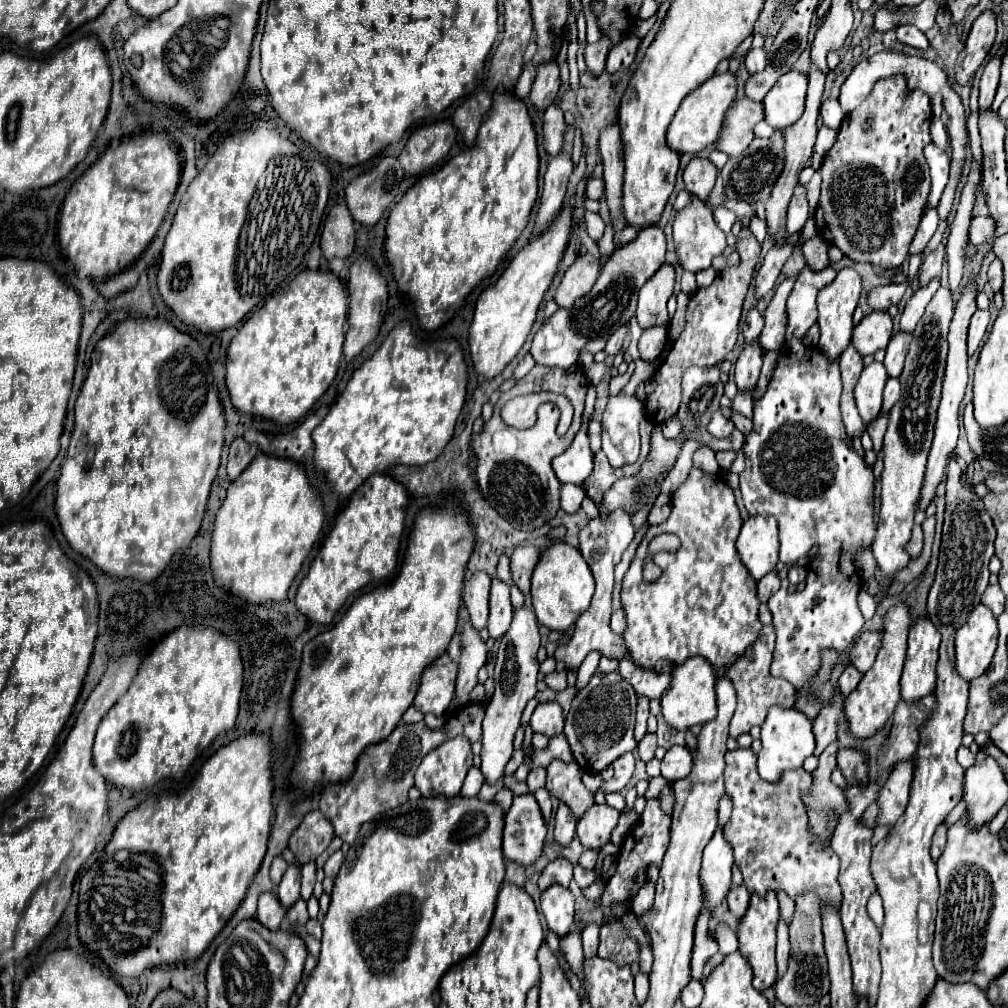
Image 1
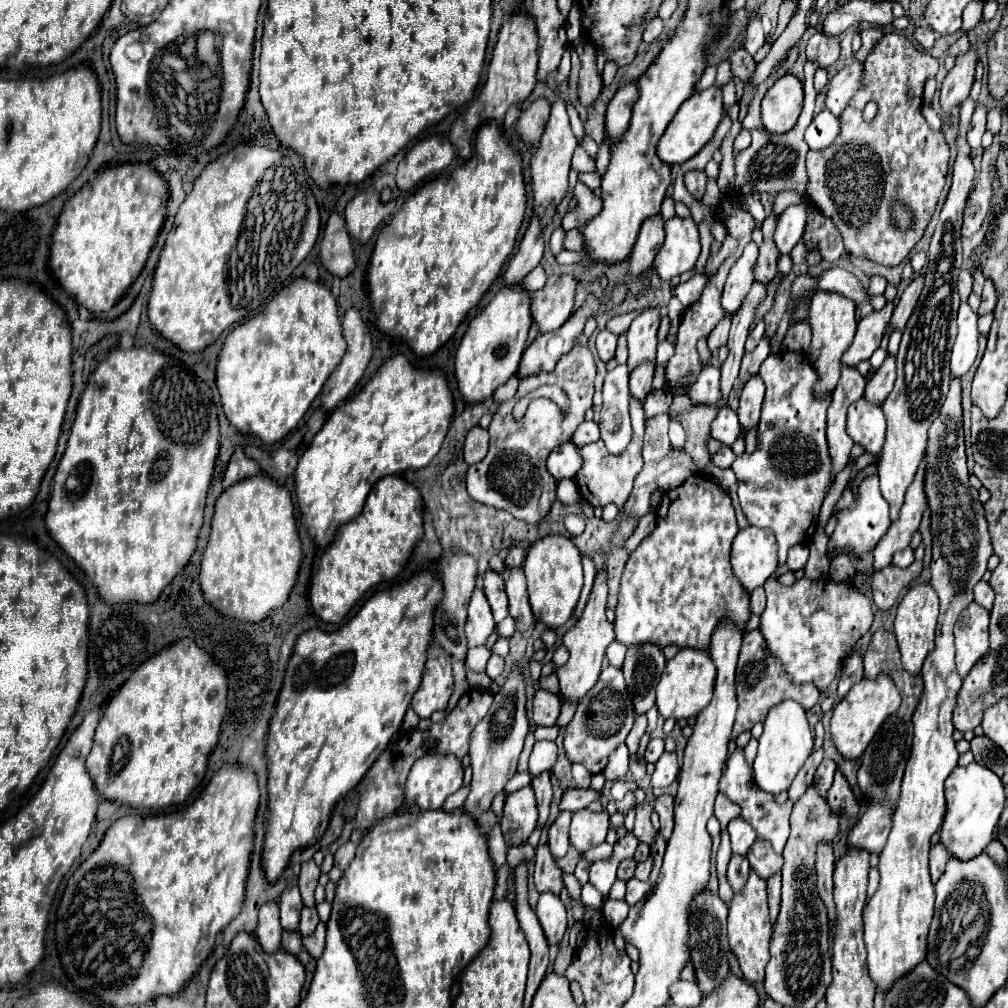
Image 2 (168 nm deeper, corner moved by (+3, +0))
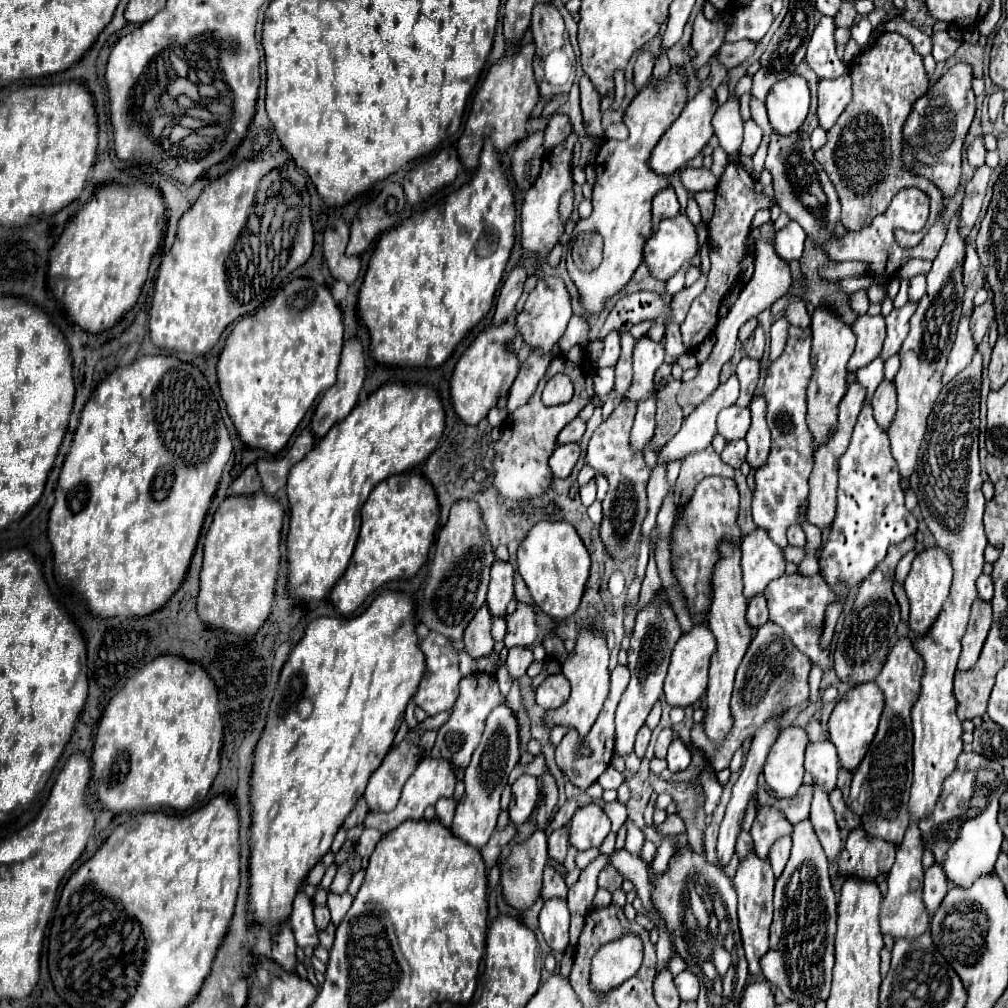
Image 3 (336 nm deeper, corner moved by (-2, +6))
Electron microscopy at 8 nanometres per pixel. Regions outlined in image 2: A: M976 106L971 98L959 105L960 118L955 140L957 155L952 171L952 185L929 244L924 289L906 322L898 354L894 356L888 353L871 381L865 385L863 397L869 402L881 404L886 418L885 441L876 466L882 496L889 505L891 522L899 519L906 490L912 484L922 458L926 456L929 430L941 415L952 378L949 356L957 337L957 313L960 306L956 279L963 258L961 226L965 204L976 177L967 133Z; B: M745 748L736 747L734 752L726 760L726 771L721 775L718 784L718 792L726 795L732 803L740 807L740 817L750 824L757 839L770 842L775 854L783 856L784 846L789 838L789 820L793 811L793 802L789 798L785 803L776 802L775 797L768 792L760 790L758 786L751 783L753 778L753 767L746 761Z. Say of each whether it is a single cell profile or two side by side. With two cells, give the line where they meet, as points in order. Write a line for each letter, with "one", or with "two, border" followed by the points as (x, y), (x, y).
A: two, border (895, 356), (896, 377), (891, 391), (881, 404)
B: one

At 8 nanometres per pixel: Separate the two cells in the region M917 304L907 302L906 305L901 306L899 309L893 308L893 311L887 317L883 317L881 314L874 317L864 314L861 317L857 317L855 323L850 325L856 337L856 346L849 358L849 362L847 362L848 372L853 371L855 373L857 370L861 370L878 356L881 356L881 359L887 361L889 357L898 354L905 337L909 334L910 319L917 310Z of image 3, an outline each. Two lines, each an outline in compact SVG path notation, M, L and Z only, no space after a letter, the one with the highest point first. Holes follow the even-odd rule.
M907 302L899 309L893 308L893 311L884 317L886 336L880 353L881 359L887 361L889 357L899 353L905 337L909 334L910 319L917 310L917 304Z
M869 314L861 315L850 326L856 337L856 346L847 362L847 370L855 373L880 356L886 336L886 326L881 314L874 317Z

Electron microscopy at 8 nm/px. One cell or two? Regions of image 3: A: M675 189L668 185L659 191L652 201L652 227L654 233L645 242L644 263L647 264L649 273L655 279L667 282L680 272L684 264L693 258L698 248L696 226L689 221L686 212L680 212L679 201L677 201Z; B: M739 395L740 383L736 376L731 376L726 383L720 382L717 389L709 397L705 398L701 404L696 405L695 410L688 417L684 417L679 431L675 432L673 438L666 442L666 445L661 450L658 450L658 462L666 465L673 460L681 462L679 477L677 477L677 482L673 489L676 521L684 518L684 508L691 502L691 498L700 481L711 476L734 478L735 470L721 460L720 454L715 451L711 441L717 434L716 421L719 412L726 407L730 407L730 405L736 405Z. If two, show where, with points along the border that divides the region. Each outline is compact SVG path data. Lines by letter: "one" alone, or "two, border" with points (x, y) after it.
A: two, border (680, 212), (672, 217), (664, 217), (659, 222), (656, 230)
B: two, border (710, 444), (699, 451), (689, 453), (683, 458), (682, 462)

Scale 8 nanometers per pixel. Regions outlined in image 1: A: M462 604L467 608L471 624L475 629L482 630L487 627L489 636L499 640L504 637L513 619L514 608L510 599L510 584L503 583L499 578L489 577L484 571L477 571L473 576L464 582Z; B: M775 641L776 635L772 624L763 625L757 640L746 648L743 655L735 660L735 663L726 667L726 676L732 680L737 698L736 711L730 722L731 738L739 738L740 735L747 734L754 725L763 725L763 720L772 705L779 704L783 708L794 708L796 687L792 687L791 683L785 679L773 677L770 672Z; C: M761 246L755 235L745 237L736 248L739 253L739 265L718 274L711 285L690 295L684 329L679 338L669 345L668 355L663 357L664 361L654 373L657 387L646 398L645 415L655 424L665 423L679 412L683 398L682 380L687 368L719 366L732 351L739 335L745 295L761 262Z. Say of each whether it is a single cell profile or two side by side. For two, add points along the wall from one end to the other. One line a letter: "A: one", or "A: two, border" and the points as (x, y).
A: two, border (492, 577), (489, 587), (487, 626)
B: one
C: one

